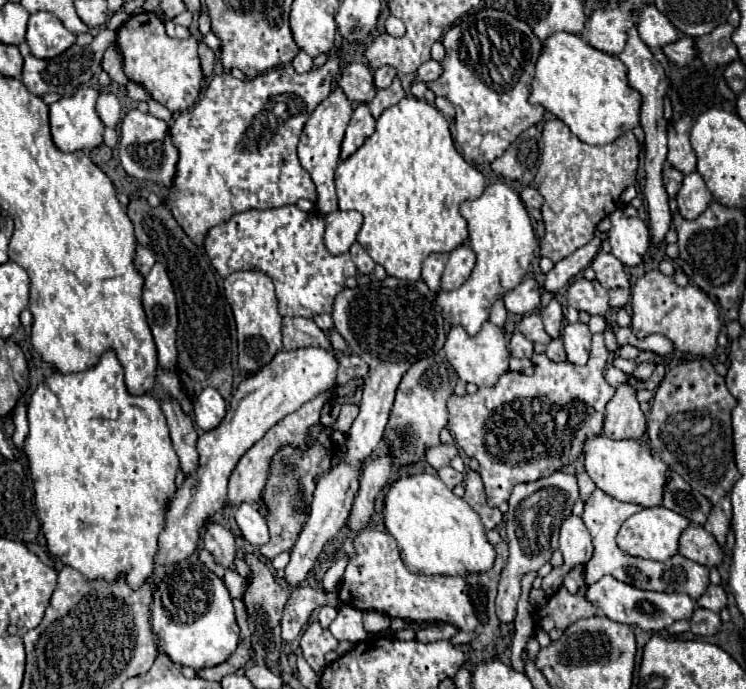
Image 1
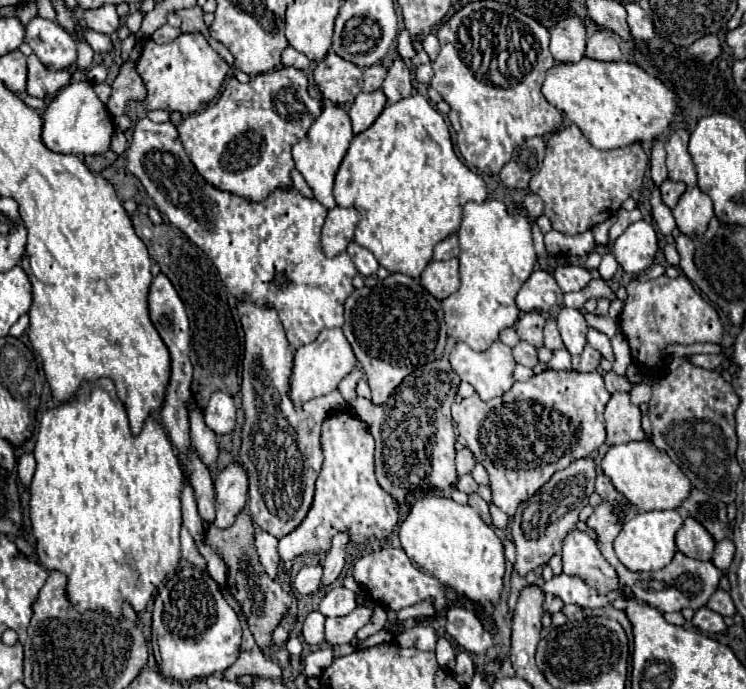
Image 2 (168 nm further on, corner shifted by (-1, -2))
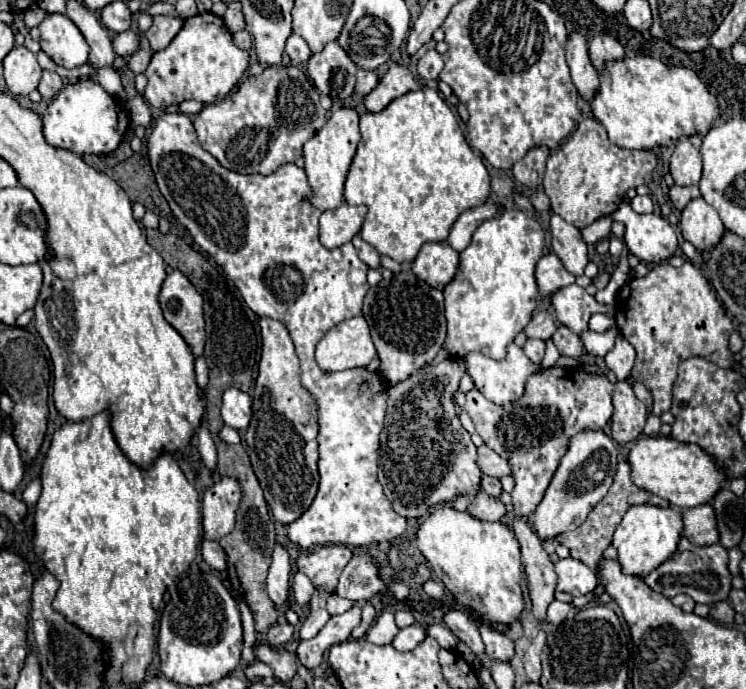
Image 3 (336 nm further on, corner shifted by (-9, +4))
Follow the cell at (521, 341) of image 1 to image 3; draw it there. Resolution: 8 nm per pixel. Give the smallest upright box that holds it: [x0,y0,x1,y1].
[524,340,546,364]

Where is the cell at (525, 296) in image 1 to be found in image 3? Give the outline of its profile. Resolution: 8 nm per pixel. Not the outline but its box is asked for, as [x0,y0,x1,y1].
[536,252,574,298]

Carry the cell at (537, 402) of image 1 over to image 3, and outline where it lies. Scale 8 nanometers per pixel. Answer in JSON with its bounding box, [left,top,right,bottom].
[464,368,614,516]

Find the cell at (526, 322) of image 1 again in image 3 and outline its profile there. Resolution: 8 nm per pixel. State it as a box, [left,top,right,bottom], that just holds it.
[524,310,556,340]

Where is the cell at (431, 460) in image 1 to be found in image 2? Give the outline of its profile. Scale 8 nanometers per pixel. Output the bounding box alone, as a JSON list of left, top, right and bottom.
[456,450,474,476]

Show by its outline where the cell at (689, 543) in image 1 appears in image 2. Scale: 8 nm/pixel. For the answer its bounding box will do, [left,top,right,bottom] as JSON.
[676,518,714,560]

